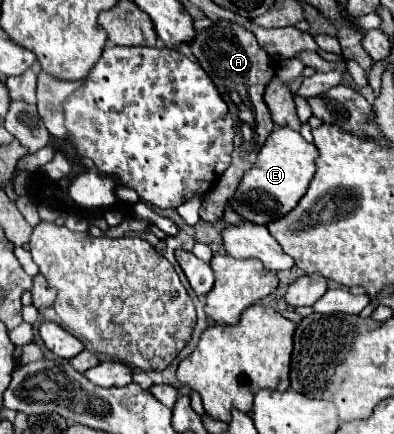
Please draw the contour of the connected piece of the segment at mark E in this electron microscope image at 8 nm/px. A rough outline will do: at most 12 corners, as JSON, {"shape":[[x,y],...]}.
{"shape":[[276,127],[230,207],[268,225],[290,213],[318,149]]}

